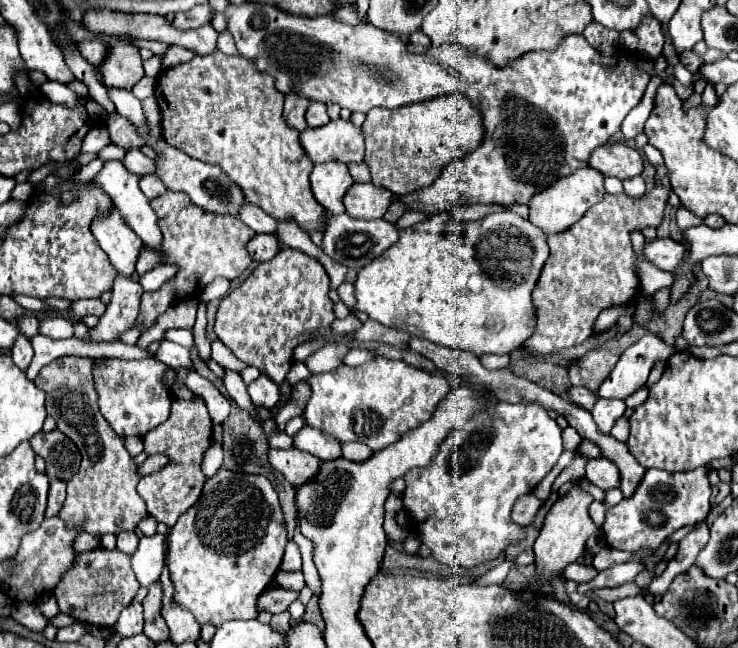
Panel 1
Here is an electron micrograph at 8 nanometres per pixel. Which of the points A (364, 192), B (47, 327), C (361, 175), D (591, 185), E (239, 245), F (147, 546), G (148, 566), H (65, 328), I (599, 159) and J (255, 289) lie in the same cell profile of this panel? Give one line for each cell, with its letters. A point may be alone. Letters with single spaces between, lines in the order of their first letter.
A
B H
C
D
E
F G
I
J

